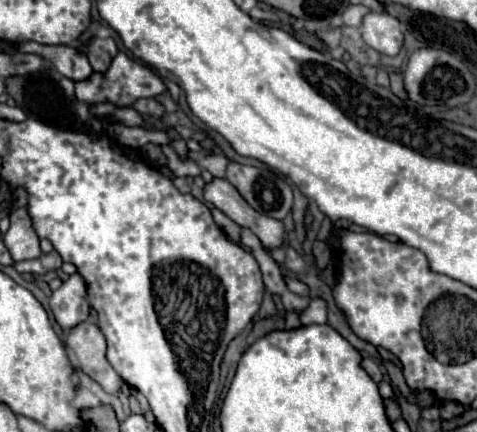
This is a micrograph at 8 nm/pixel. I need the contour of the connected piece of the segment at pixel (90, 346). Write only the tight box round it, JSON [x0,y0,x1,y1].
[66,321,124,395]

